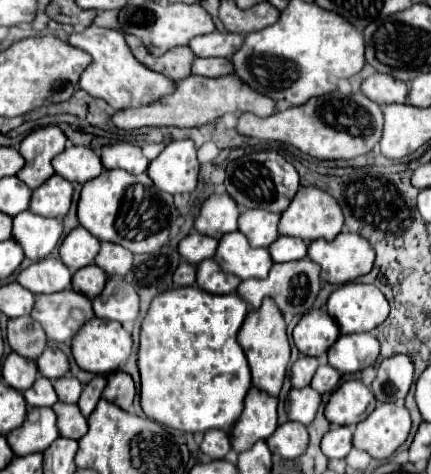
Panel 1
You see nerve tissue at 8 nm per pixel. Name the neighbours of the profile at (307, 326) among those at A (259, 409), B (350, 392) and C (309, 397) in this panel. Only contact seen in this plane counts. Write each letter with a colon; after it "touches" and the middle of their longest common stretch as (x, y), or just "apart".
A: apart
B: apart
C: apart

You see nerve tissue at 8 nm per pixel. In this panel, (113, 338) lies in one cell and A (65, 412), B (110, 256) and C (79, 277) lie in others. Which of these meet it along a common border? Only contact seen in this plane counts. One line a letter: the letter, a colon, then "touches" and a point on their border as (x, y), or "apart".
A: apart
B: apart
C: apart

